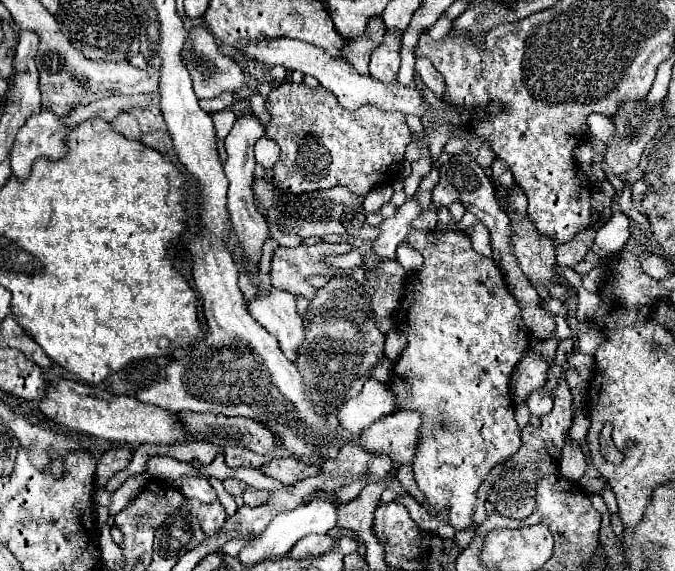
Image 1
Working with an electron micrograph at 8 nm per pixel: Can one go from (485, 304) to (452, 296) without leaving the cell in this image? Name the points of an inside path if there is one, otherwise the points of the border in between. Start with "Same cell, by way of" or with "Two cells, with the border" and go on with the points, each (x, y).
Same cell, by way of (461, 307)

